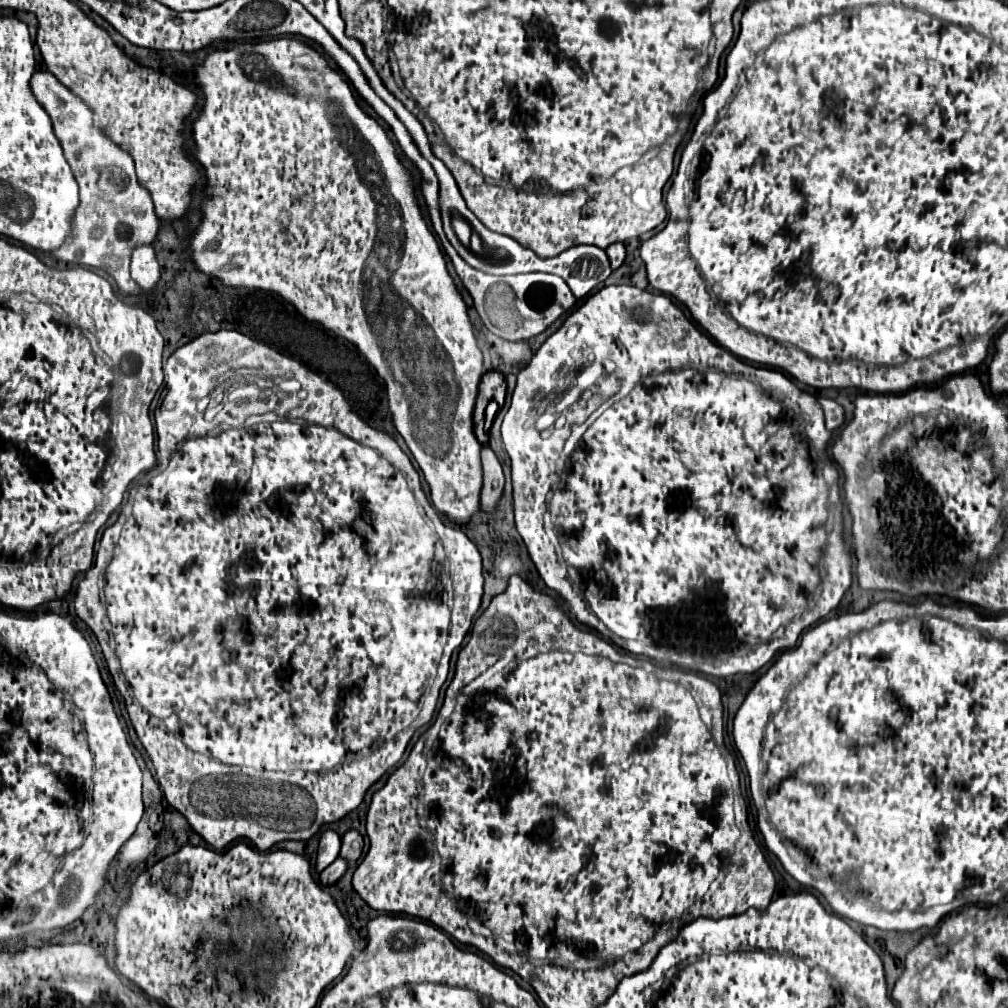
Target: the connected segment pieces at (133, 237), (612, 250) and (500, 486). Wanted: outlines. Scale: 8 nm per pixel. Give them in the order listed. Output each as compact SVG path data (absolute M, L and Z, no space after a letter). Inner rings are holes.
M36 72L30 88L52 118L54 134L64 148L64 156L80 186L80 206L74 218L72 238L52 252L56 260L74 262L80 266L102 268L112 274L120 292L138 294L140 286L130 278L130 252L138 244L152 244L158 232L158 218L154 212L152 196L140 186L134 170L132 156L116 146L108 134L94 124L94 112L70 88L62 86L50 72Z
M610 244L610 246L606 248L606 254L608 254L608 258L610 258L612 270L616 270L616 268L622 266L622 262L624 262L624 258L626 258L626 248L624 248L624 244Z
M482 446L480 458L482 458L482 472L484 472L480 504L484 510L494 510L494 506L500 500L502 490L504 490L502 466L500 466L496 454L490 450L490 446Z

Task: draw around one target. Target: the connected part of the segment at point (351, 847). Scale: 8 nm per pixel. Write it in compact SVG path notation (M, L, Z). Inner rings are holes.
M352 828L342 836L342 852L340 852L340 856L350 860L350 864L352 864L352 862L356 862L360 858L362 848L364 848L364 838L362 838L362 834L358 830Z

